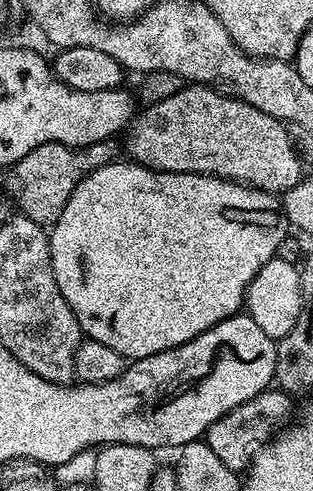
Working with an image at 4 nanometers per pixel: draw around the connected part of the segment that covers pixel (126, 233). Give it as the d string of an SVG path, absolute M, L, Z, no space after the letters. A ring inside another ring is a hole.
M135 162L120 163L104 165L80 181L66 202L59 220L51 225L48 245L52 251L52 266L56 269L60 292L74 310L81 333L87 339L102 342L102 346L110 346L110 350L118 350L118 354L134 361L190 342L198 334L209 332L218 322L237 315L245 307L245 292L249 282L264 263L270 262L281 251L279 248L284 240L286 221L281 215L281 201L273 193L251 188L249 184L237 184L234 180L203 176L197 172L157 172Z

